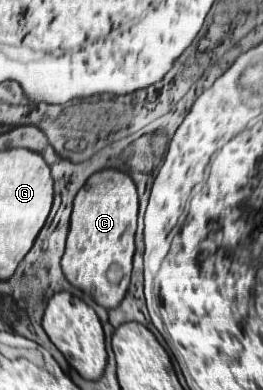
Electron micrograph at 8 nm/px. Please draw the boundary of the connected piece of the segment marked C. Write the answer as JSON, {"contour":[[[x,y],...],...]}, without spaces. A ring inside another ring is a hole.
{"contour":[[[105,169],[93,173],[75,197],[67,249],[61,259],[63,273],[73,287],[91,295],[93,301],[105,309],[121,305],[131,281],[137,209],[139,201],[135,183],[121,171]]]}

